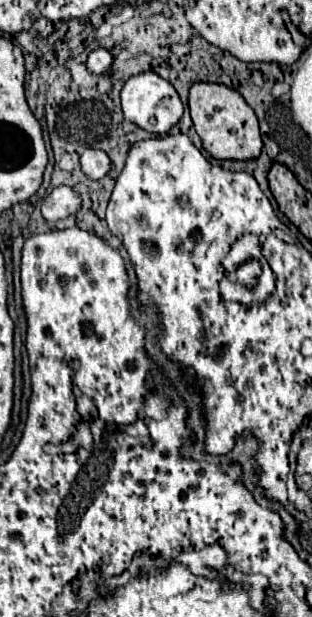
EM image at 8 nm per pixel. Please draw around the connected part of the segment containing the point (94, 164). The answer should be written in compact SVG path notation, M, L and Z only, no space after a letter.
M88 148L84 154L80 156L80 168L82 172L90 178L90 180L100 180L108 174L112 162L108 158L106 152L102 150L92 150Z

